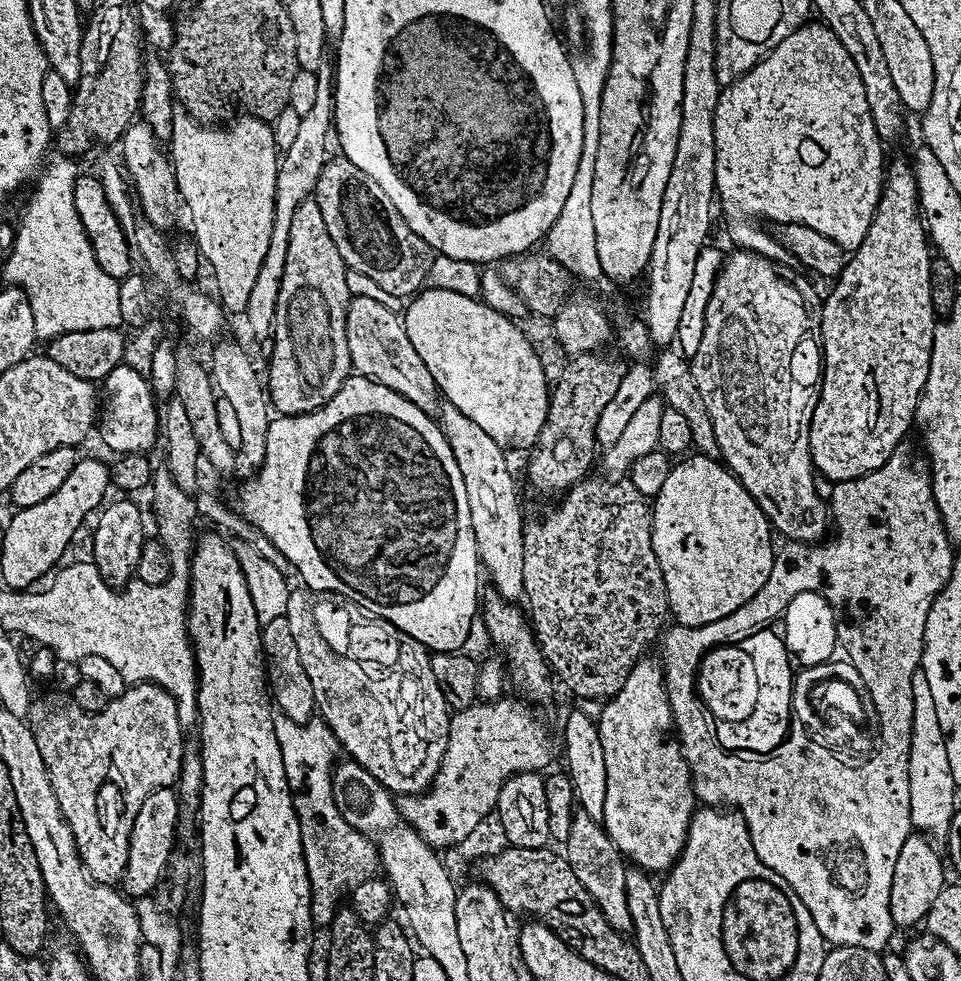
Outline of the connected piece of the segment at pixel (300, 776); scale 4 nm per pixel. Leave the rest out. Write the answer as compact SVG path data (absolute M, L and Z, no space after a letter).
M279 714L273 715L274 734L282 750L286 782L296 801L296 817L304 833L304 861L310 878L313 925L331 925L336 917L340 895L360 880L377 875L378 853L369 837L360 835L338 814L332 797L332 770L337 763L335 734L323 722L299 724Z

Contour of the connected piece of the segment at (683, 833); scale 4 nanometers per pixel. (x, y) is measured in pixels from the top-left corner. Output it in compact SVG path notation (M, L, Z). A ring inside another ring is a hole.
M642 658L630 670L630 678L626 678L626 686L622 686L622 690L618 690L616 696L611 697L603 705L604 708L598 715L598 727L600 730L600 741L602 742L602 755L606 757L606 806L604 807L604 819L602 821L605 832L614 842L614 846L619 850L622 857L627 858L635 867L647 870L649 873L659 874L667 873L668 869L676 863L680 856L684 843L688 840L688 827L692 821L692 813L698 807L696 799L696 791L692 789L692 772L688 769L688 763L684 757L684 751L680 749L679 739L674 738L674 725L672 722L672 707L670 706L670 698L668 691L664 685L664 670L659 659L648 660Z

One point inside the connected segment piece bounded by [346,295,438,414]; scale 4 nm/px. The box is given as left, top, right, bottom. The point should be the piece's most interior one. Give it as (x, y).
(380, 349)

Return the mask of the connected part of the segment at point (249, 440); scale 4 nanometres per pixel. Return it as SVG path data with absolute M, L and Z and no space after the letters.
M217 339L211 345L213 348L210 375L215 391L219 393L223 400L230 402L230 406L234 409L240 423L242 442L238 449L239 463L256 470L259 469L266 458L266 434L272 425L270 415L268 416L270 401L265 385L262 383L261 373L260 376L256 373L256 368L252 365L247 350L242 345L235 344L232 340L224 339Z

